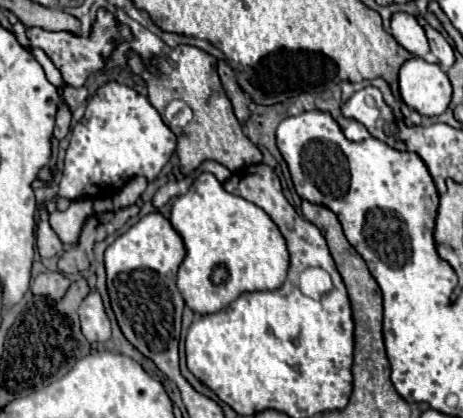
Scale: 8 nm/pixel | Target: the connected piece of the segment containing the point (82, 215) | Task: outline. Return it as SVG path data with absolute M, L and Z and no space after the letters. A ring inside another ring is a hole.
M82 198L82 200L74 200L68 210L60 212L52 212L50 214L50 226L54 228L54 232L60 236L60 240L64 244L76 244L78 242L78 232L82 230L82 224L94 214L92 210L92 200L90 198Z

